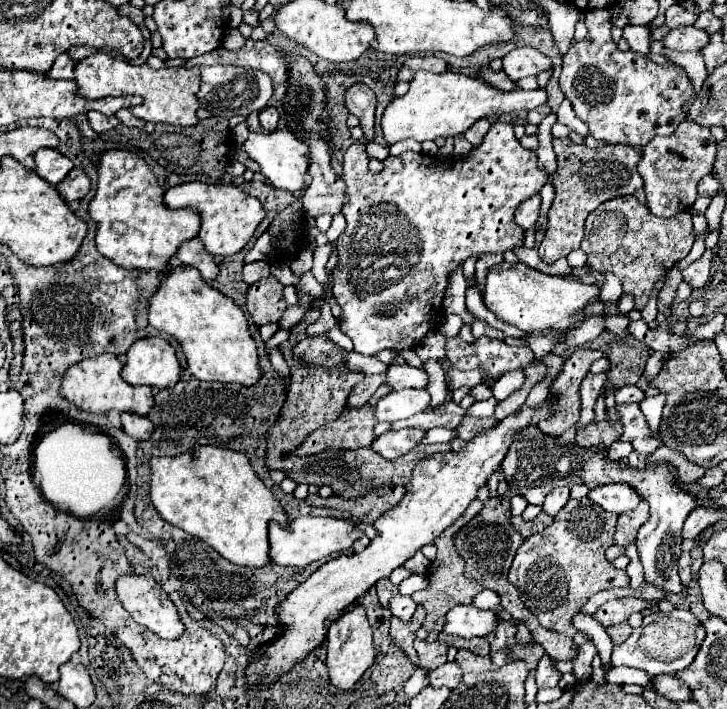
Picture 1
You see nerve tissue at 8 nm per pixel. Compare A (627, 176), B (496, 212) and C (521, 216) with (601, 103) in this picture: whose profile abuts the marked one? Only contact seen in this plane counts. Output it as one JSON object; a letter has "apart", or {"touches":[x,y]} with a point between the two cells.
{"A":{"touches":[624,144]},"B":"apart","C":"apart"}

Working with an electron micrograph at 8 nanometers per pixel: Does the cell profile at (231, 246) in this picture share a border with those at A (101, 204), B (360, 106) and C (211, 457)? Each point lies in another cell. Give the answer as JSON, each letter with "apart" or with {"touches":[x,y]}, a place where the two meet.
{"A":{"touches":[184,207]},"B":"apart","C":"apart"}

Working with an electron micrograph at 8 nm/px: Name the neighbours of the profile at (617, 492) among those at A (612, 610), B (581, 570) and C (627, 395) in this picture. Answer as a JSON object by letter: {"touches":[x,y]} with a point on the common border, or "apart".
{"A":"apart","B":{"touches":[602,507]},"C":"apart"}

